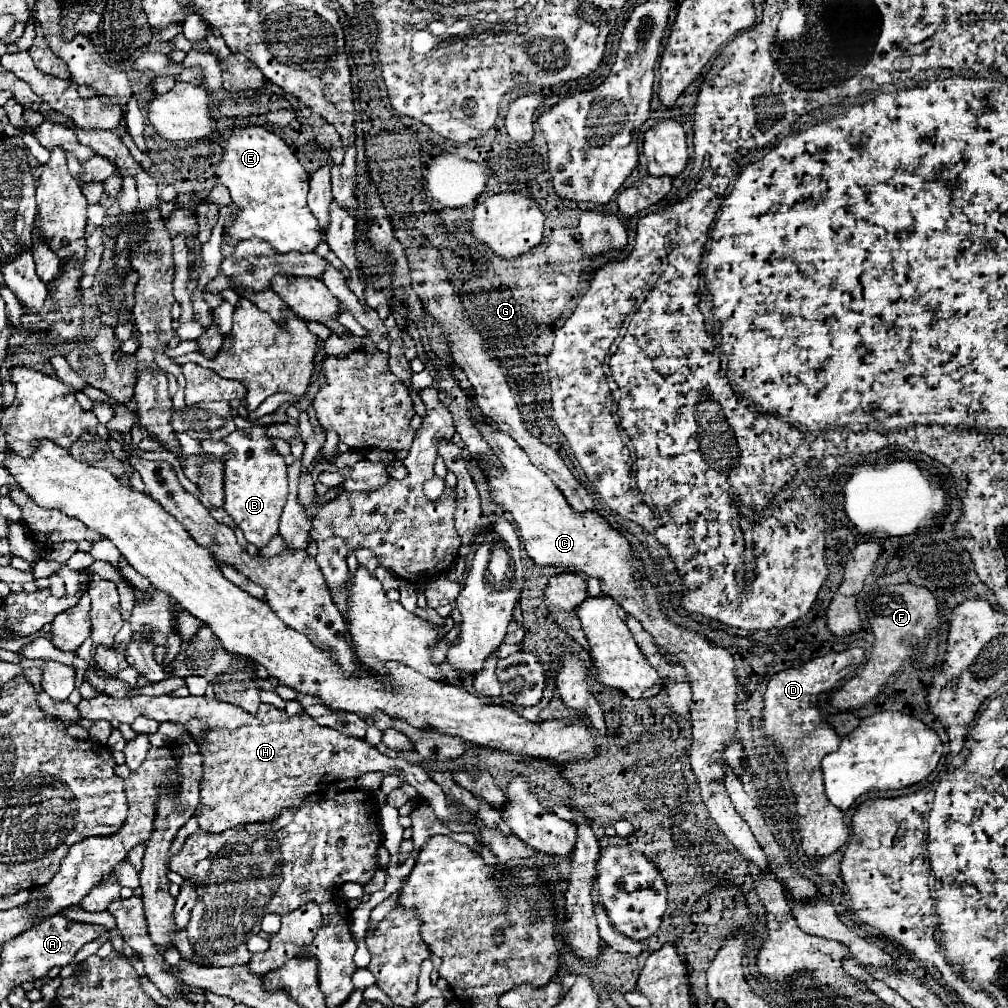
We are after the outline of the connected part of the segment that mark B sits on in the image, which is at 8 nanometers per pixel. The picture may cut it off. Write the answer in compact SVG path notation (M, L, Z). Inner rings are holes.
M252 425L250 429L236 429L230 433L224 443L232 453L222 455L224 465L224 509L244 531L248 543L266 547L268 541L276 535L282 509L288 499L288 479L286 479L286 461L274 449L272 439L266 435L268 425Z

